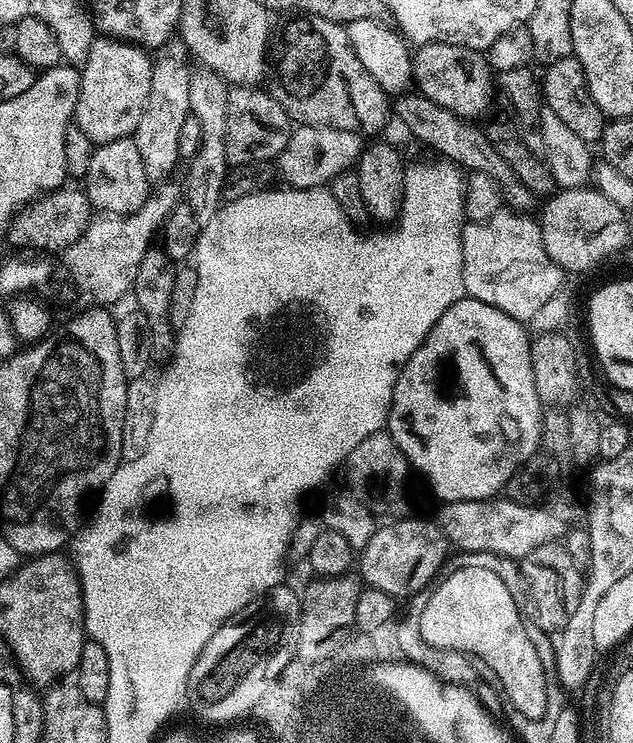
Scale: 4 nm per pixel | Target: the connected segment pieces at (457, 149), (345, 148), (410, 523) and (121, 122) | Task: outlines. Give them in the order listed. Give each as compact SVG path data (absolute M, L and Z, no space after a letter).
M408 90L395 97L394 116L412 131L414 139L421 140L428 148L433 148L436 151L433 153L439 154L461 169L481 172L494 178L500 188L500 199L509 209L525 214L533 211L531 208L534 197L531 190L526 186L526 182L522 182L522 178L518 178L518 174L514 174L514 170L510 170L509 164L502 159L502 154L498 154L494 146L490 146L488 133L483 127L476 128L480 126L430 102L430 98L421 96L416 90Z
M301 124L293 127L286 146L274 161L283 183L290 188L323 188L331 185L338 174L349 171L366 147L365 137L359 132L338 130L330 126Z
M396 518L385 523L388 524L385 528L384 525L377 527L358 556L363 583L397 598L409 598L429 587L437 579L450 552L448 541L435 523L404 519L408 518Z
M105 35L94 40L90 46L89 57L80 72L81 89L74 113L74 123L80 127L82 134L86 134L86 138L92 140L93 145L114 142L118 138L126 138L135 133L138 118L142 118L142 110L146 106L146 98L150 98L153 63L153 57L139 44L129 44L127 40L114 40Z

